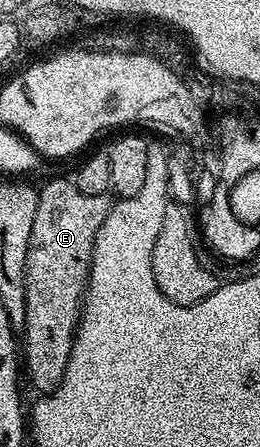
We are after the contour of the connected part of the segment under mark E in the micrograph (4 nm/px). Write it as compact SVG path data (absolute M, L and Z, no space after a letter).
M70 177L55 178L52 182L45 183L39 190L37 220L33 224L33 232L29 240L29 256L25 260L25 324L21 327L21 354L25 359L26 381L28 378L39 389L38 393L40 395L50 394L51 391L57 388L57 384L61 384L61 380L65 376L65 368L69 364L69 356L75 339L75 330L79 326L79 316L83 309L83 296L87 293L87 278L91 275L91 257L97 240L97 232L101 228L101 224L105 224L105 216L109 216L112 205L112 199L107 194L81 192L81 188L77 188Z

